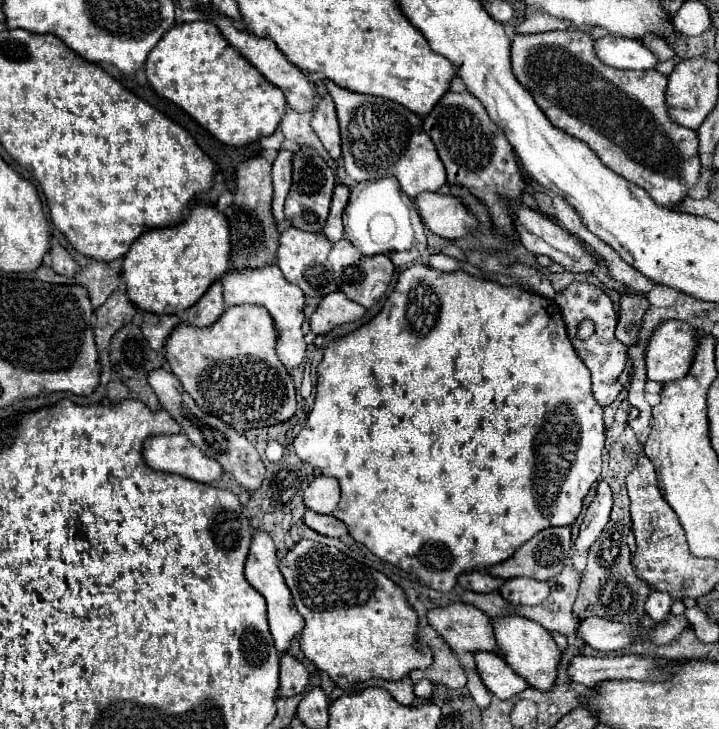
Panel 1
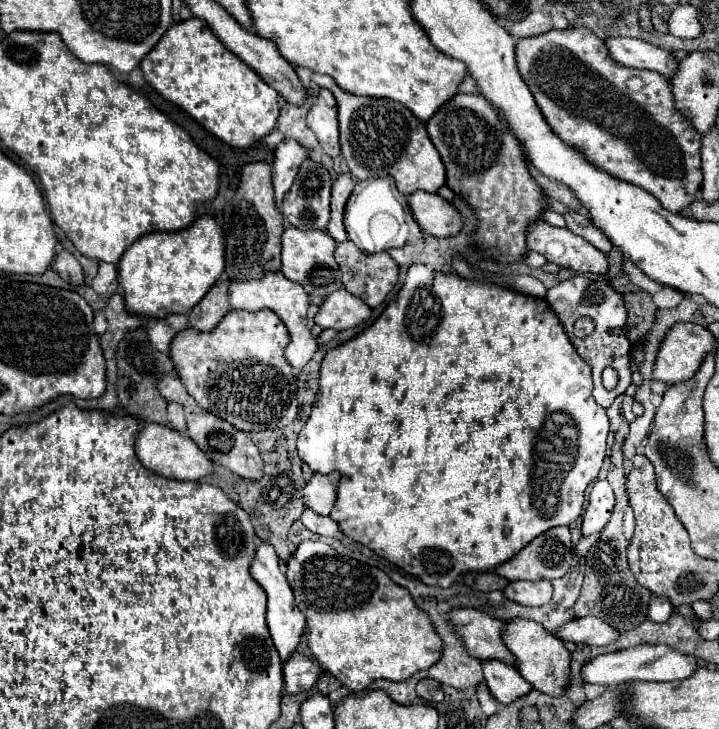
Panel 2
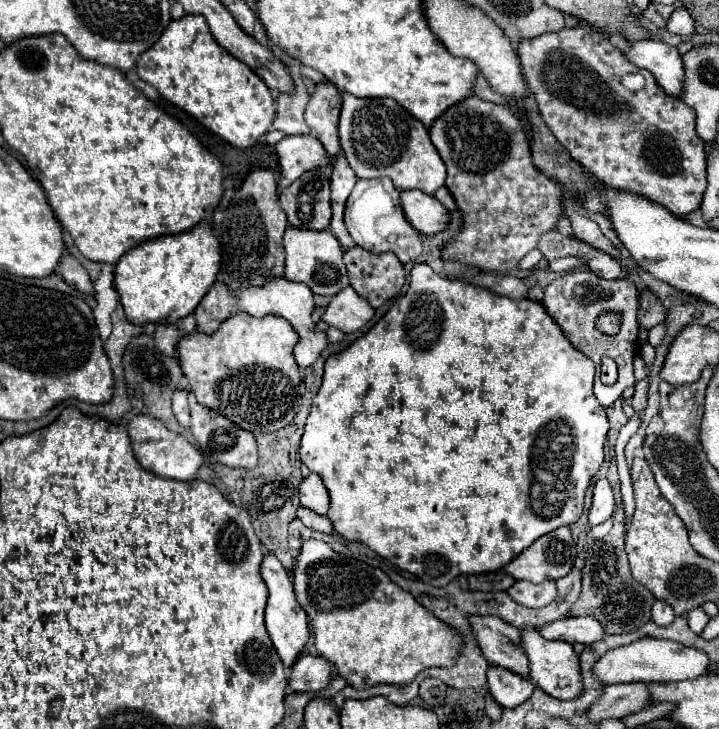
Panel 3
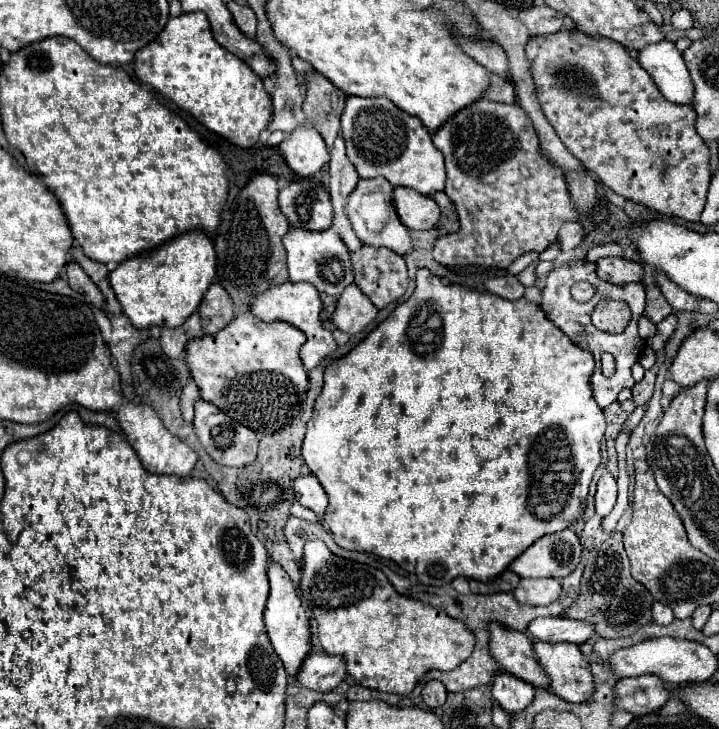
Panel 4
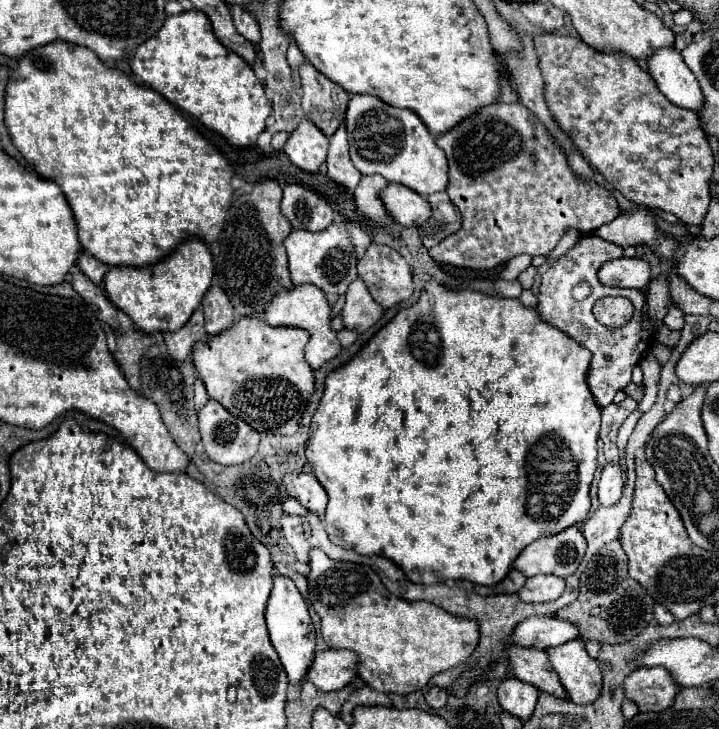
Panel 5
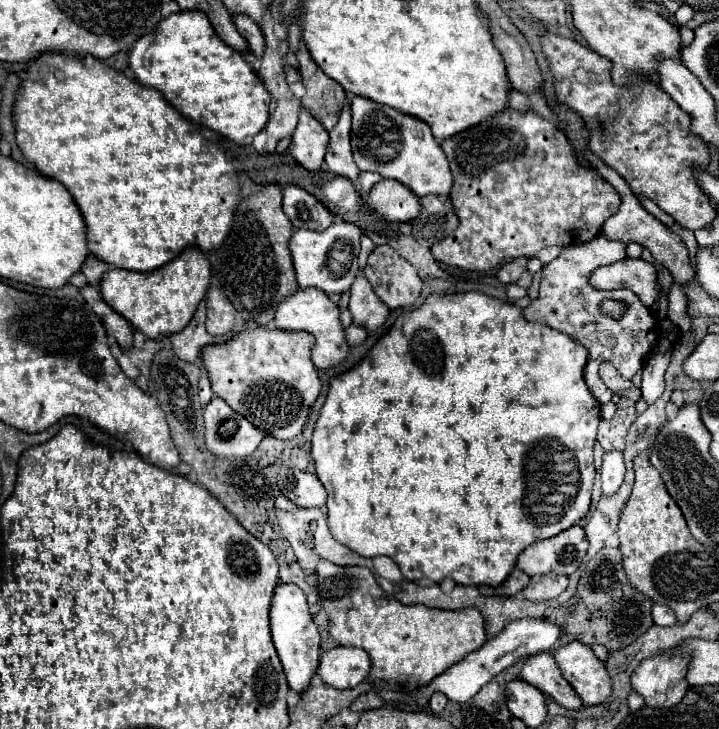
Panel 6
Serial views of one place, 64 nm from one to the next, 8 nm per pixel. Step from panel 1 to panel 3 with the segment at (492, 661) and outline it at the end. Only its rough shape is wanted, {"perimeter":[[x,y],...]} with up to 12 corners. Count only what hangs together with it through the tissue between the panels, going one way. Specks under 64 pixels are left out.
{"perimeter":[[498,666],[488,688],[502,708],[516,708],[534,692],[530,680]]}

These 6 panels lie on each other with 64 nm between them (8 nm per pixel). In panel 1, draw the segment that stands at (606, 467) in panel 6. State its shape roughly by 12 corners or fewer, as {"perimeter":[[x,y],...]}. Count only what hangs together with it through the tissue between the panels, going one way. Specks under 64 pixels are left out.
{"perimeter":[[604,480],[596,486],[576,550],[588,550],[608,524],[612,490]]}

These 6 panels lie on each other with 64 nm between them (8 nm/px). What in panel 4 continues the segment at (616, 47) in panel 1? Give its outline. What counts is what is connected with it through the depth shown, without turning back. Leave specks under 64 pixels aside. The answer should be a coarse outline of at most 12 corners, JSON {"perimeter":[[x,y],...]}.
{"perimeter":[[672,42],[650,44],[640,66],[674,104],[692,104],[694,84]]}

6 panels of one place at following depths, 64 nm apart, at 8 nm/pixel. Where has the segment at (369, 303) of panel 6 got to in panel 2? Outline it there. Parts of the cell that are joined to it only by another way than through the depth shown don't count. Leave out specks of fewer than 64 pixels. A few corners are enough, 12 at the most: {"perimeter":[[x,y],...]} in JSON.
{"perimeter":[[348,290],[332,292],[320,306],[322,328],[356,328],[372,308]]}

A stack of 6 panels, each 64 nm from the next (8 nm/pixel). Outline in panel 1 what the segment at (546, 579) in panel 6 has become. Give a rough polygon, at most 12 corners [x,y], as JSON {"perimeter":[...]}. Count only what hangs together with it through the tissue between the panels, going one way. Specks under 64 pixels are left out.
{"perimeter":[[532,578],[504,582],[500,594],[512,604],[538,606],[548,582]]}

